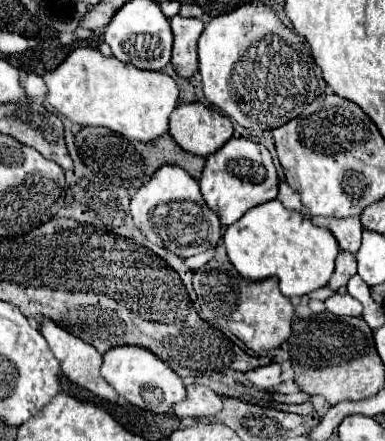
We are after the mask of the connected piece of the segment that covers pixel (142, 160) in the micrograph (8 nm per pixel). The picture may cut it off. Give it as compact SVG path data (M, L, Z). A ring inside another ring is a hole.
M85 126L75 134L75 146L79 152L81 162L95 174L95 176L103 176L107 178L111 184L121 186L121 188L141 188L145 184L145 180L149 180L157 168L161 168L163 164L175 164L179 168L183 168L185 172L189 172L195 180L197 176L197 168L199 174L205 166L205 158L183 152L175 140L169 134L163 134L161 138L157 138L155 142L135 142L135 140L127 140L115 132L111 132L109 128L95 128L95 126Z

